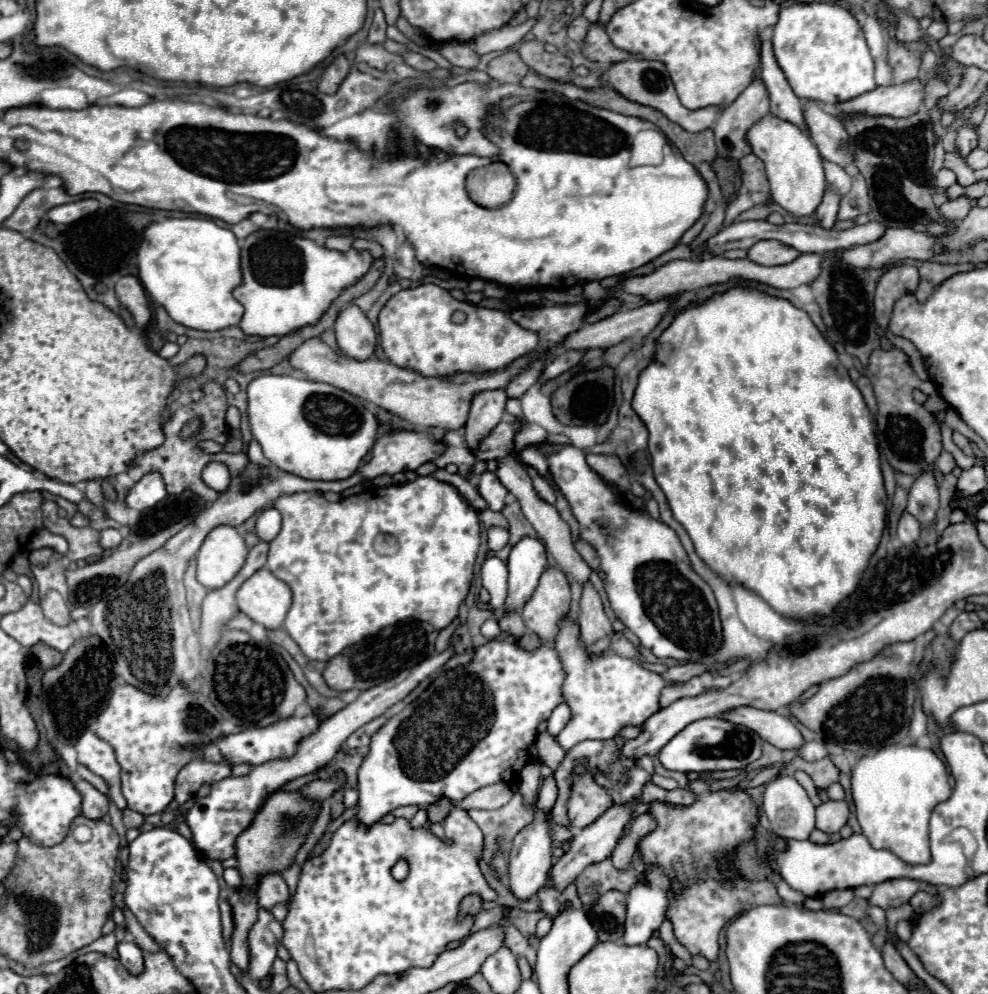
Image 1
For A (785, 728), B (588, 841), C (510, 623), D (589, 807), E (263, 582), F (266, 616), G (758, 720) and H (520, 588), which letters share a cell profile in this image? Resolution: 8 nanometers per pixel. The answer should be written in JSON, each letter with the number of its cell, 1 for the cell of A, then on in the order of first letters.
{"A":1,"B":2,"C":3,"D":4,"E":5,"F":5,"G":1,"H":6}

